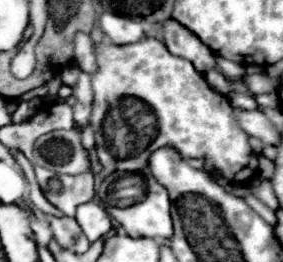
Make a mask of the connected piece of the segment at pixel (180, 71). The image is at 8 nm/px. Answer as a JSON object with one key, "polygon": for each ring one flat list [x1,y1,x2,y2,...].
{"polygon":[[143,38,135,44,115,46,115,44,97,44,97,64,99,70,91,74,93,80,93,116,91,126,97,132,97,144,99,144,99,156,103,156,103,150,107,156,115,160,115,170,121,172,137,172,147,168,149,156,163,146,175,148,183,158,201,158,205,160,205,170,209,174,223,176,229,184,247,184,253,174,257,174,259,162,249,146,249,136,241,130,237,124,233,106,223,96,217,112,217,92,211,90,205,76,193,68,193,64,185,58,173,56,167,46,157,38]]}

